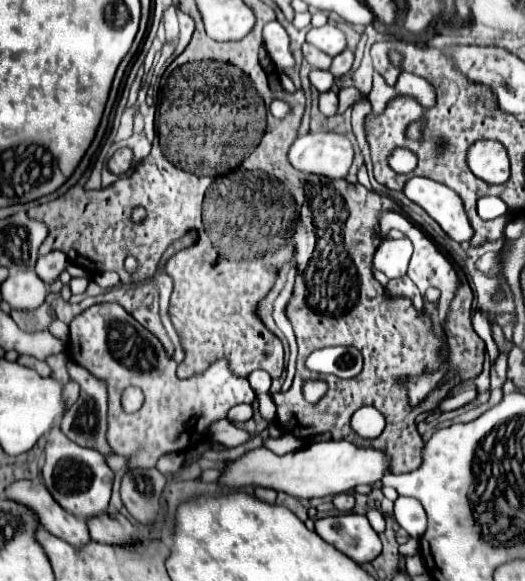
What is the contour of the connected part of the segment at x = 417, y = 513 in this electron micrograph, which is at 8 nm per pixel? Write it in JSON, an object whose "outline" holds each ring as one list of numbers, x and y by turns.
{"outline":[[399,496,395,500,395,518,397,518,399,526,409,532,411,538,421,538,421,534,427,528,427,514,425,514,421,502,415,498]]}

